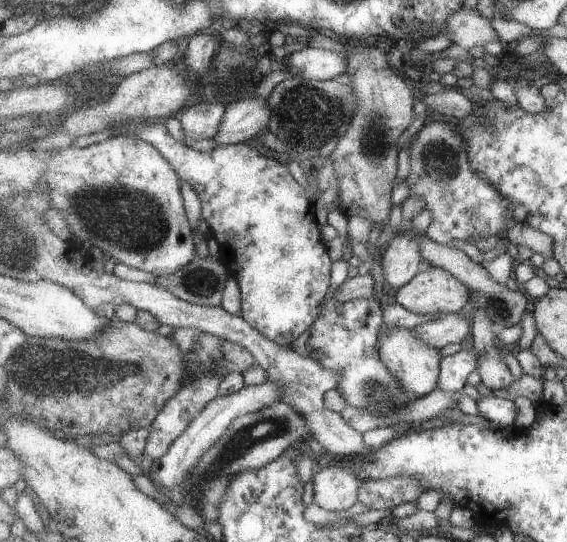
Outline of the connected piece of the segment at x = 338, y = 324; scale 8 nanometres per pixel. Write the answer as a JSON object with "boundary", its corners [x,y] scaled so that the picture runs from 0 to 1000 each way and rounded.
{"boundary":[[[600,478],[587,485],[582,539],[566,566],[566,579],[545,611],[541,640],[550,644],[550,655],[545,657],[559,662],[568,677],[603,692],[603,699],[596,703],[596,721],[607,729],[617,751],[646,755],[660,766],[668,760],[674,766],[688,766],[695,755],[705,755],[748,732],[720,729],[709,720],[705,703],[700,703],[686,679],[679,677],[679,666],[667,642],[668,618],[679,598],[675,565],[651,552],[628,550],[603,559],[600,552],[586,548],[586,541],[600,533],[617,513],[614,500],[614,483]]]}

